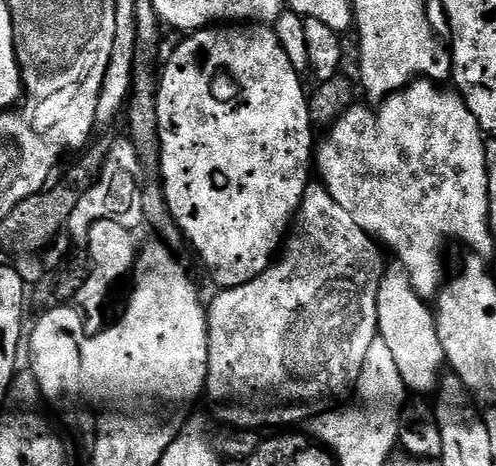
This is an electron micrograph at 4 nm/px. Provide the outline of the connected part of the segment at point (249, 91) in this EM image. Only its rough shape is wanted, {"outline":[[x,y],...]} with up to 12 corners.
{"outline":[[266,24],[158,80],[160,185],[215,287],[283,245],[312,178],[303,75]]}

